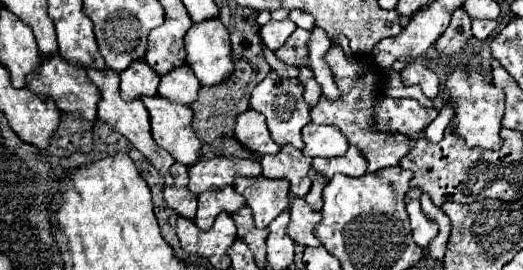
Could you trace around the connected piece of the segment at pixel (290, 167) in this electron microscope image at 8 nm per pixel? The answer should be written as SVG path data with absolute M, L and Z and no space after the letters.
M284 144L278 154L268 154L268 178L288 178L290 192L304 198L310 190L308 170L312 160L290 144Z

